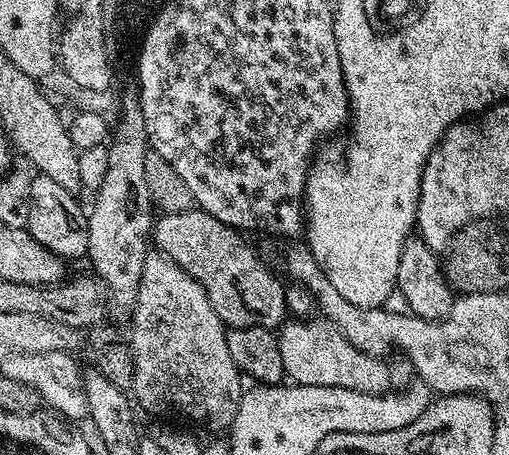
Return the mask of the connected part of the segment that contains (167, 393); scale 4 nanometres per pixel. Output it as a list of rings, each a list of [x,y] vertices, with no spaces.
[[[149,252],[145,255],[131,329],[133,331],[127,334],[127,341],[135,360],[135,380],[131,394],[136,405],[140,409],[142,406],[149,414],[178,414],[185,422],[194,422],[209,430],[228,431],[241,403],[243,375],[237,369],[235,360],[231,360],[225,339],[227,327],[219,320],[215,308],[211,308],[207,292],[203,292],[200,284],[166,254]]]

